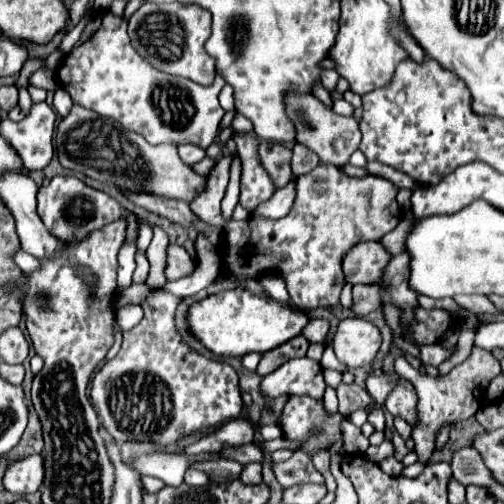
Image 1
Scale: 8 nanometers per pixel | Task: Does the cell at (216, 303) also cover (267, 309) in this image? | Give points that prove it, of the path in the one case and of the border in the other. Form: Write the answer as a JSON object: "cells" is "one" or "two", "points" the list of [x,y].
{"cells":"one","points":[[238,327]]}

